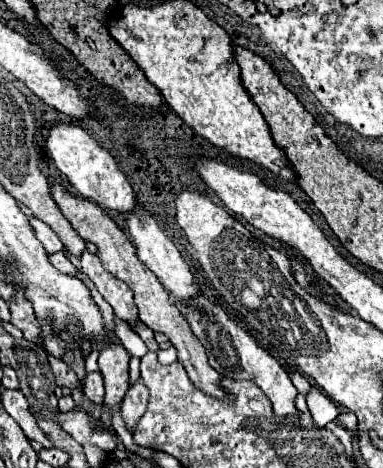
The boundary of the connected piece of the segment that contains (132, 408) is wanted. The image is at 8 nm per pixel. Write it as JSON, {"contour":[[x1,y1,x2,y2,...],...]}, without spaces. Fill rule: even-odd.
{"contour":[[139,378,135,384,129,386,125,400,123,400,123,406,121,406,121,416,127,424,127,430,133,432,133,424,137,424,137,420,145,414,147,400,149,400,149,390,143,384,143,380]]}

